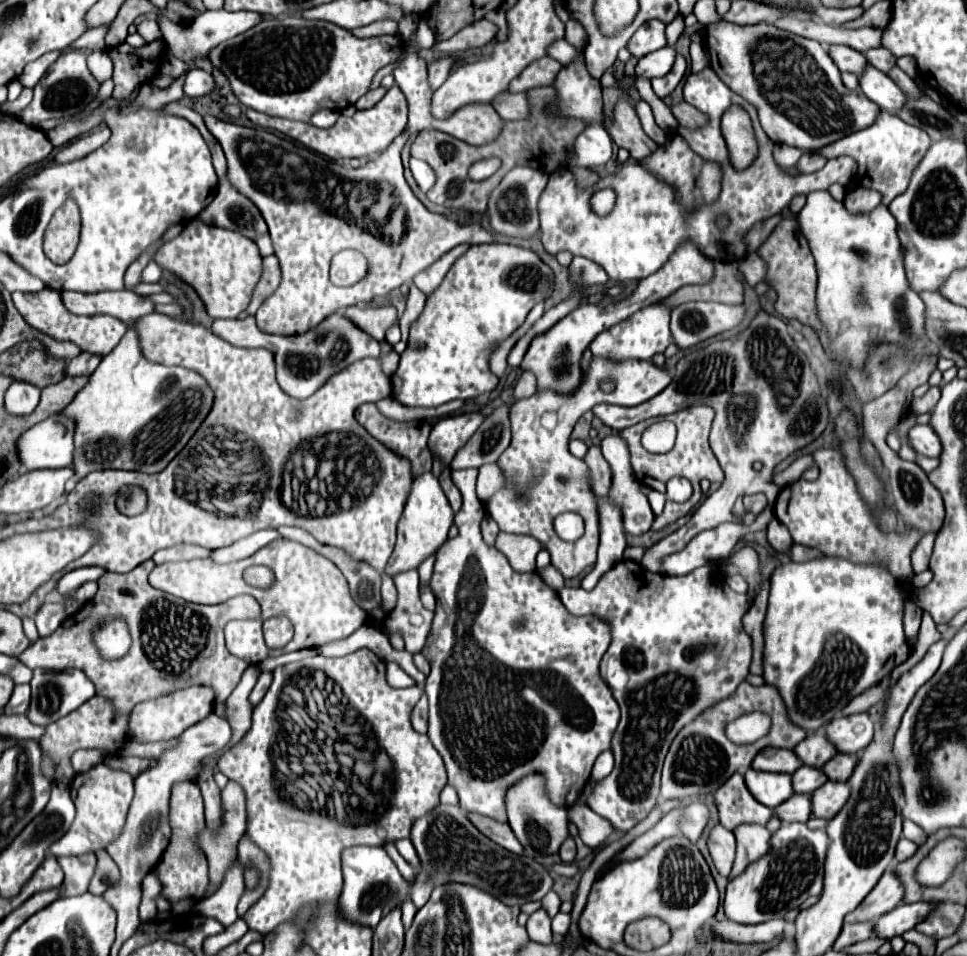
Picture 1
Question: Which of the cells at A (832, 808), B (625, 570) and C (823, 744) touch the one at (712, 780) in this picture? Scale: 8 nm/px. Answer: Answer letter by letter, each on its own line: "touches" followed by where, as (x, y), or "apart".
A: apart
B: touches (707, 709)
C: touches (801, 740)

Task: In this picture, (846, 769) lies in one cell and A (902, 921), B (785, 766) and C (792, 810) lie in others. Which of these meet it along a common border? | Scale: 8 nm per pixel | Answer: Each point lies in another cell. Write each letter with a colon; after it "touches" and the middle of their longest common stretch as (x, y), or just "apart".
A: apart
B: apart
C: apart

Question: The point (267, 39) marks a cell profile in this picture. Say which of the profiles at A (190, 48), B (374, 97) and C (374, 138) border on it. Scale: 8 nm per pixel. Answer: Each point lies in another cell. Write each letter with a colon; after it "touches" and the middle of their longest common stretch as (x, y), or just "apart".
A: touches (233, 36)
B: touches (360, 97)
C: touches (276, 116)

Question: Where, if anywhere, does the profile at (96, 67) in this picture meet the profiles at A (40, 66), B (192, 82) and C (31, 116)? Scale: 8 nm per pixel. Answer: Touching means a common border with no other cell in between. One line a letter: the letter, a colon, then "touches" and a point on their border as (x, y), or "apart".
A: apart
B: apart
C: touches (90, 70)

